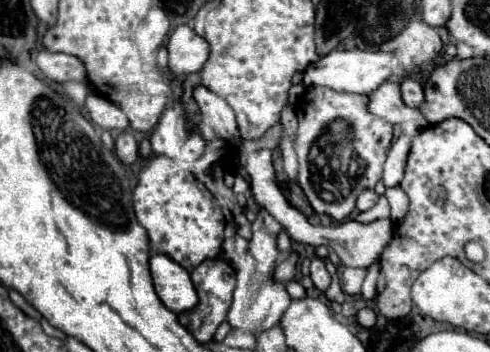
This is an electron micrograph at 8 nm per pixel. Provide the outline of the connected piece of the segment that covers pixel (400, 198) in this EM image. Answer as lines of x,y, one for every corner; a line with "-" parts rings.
395,186
395,188
387,188
385,196
387,196
389,206
391,206
391,220
393,222
403,220
403,216
407,214
407,204
409,204
407,194
399,186

